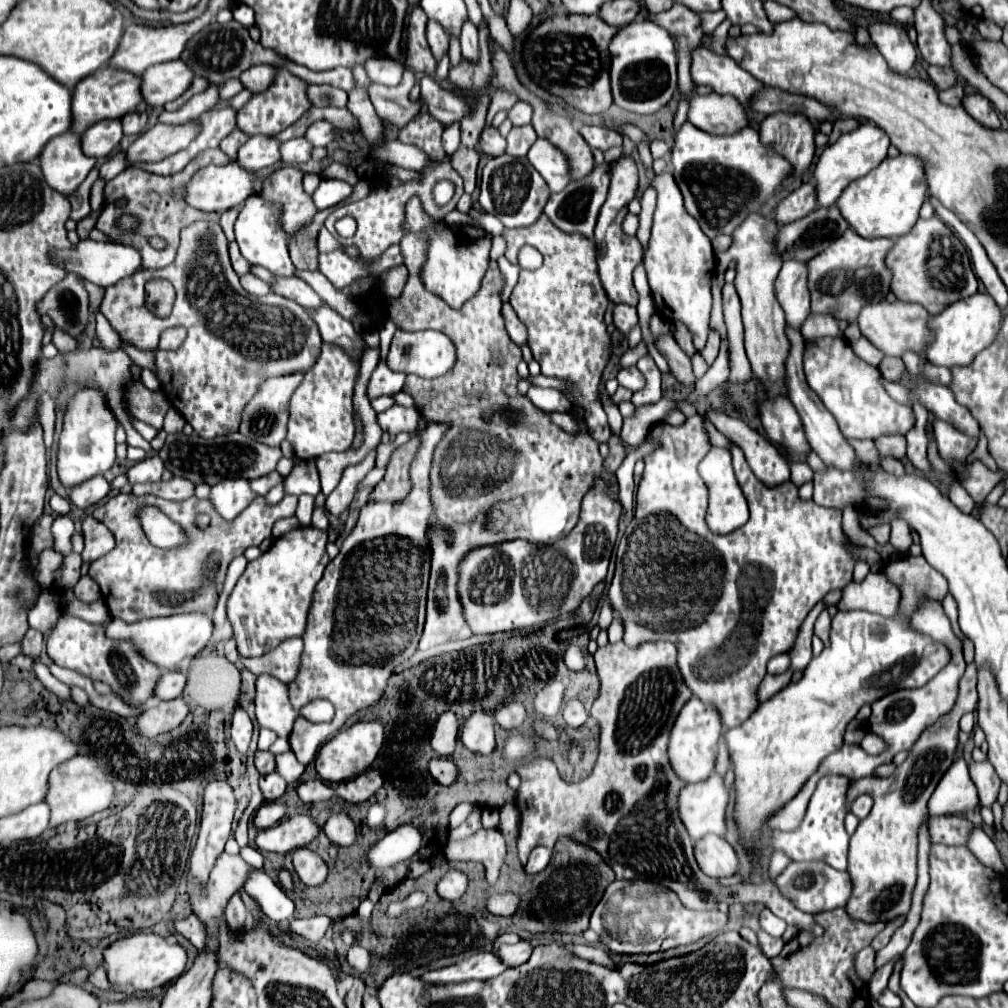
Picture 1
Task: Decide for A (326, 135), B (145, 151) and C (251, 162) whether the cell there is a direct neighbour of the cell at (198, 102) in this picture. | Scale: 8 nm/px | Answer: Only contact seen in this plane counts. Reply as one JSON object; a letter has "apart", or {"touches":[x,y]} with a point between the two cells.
{"A":"apart","B":{"touches":[173,125]},"C":"apart"}

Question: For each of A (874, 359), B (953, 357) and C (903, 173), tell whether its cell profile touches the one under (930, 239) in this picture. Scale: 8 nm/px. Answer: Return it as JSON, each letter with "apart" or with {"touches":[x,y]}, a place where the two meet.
{"A":"apart","B":{"touches":[956,301]},"C":{"touches":[909,230]}}

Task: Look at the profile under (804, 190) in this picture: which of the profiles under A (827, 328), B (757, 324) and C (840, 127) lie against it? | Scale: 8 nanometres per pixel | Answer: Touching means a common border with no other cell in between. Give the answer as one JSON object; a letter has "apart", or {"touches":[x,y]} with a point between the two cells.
{"A":"apart","B":{"touches":[776,219]},"C":"apart"}

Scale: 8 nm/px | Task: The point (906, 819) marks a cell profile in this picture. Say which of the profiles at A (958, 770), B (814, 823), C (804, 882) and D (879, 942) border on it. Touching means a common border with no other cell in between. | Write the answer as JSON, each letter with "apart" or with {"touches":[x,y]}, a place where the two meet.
{"A":{"touches":[935,788]},"B":{"touches":[847,852]},"C":{"touches":[852,887]},"D":{"touches":[894,918]}}

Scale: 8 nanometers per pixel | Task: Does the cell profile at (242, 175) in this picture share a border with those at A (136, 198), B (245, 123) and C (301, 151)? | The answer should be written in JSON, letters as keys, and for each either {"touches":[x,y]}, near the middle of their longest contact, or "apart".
{"A":{"touches":[195,206]},"B":"apart","C":"apart"}

